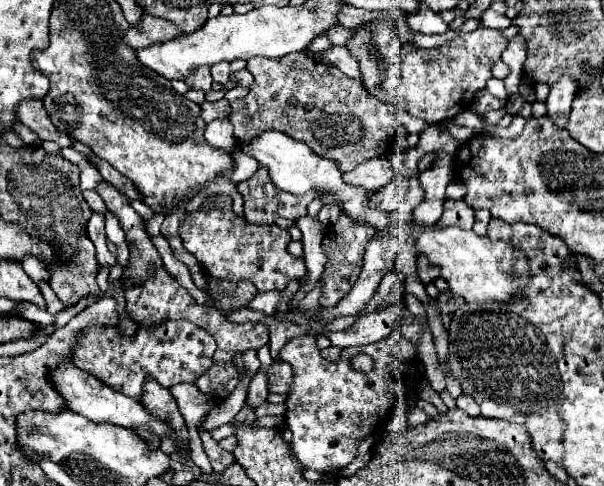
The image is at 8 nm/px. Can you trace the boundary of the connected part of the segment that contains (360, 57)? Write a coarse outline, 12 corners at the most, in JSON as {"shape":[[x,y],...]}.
{"shape":[[395,24],[347,48],[369,94],[427,124],[471,106],[507,48],[479,26],[445,46]]}

